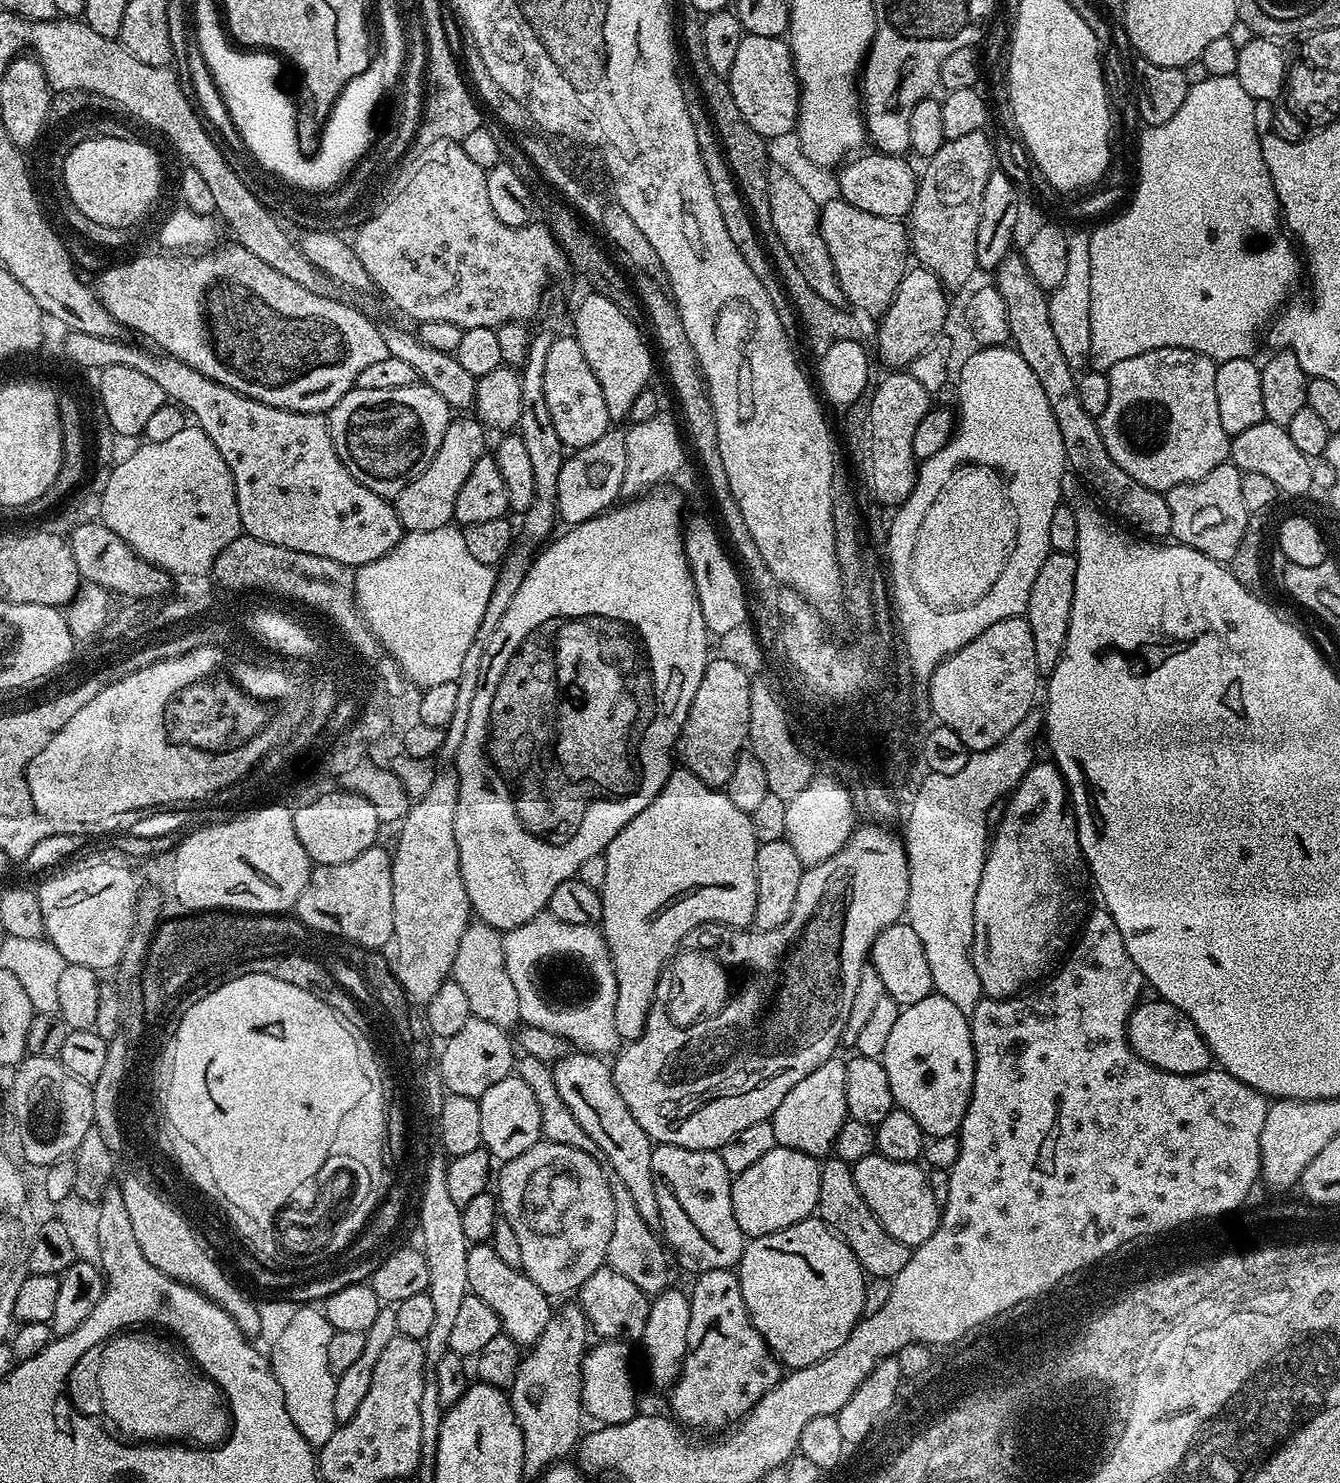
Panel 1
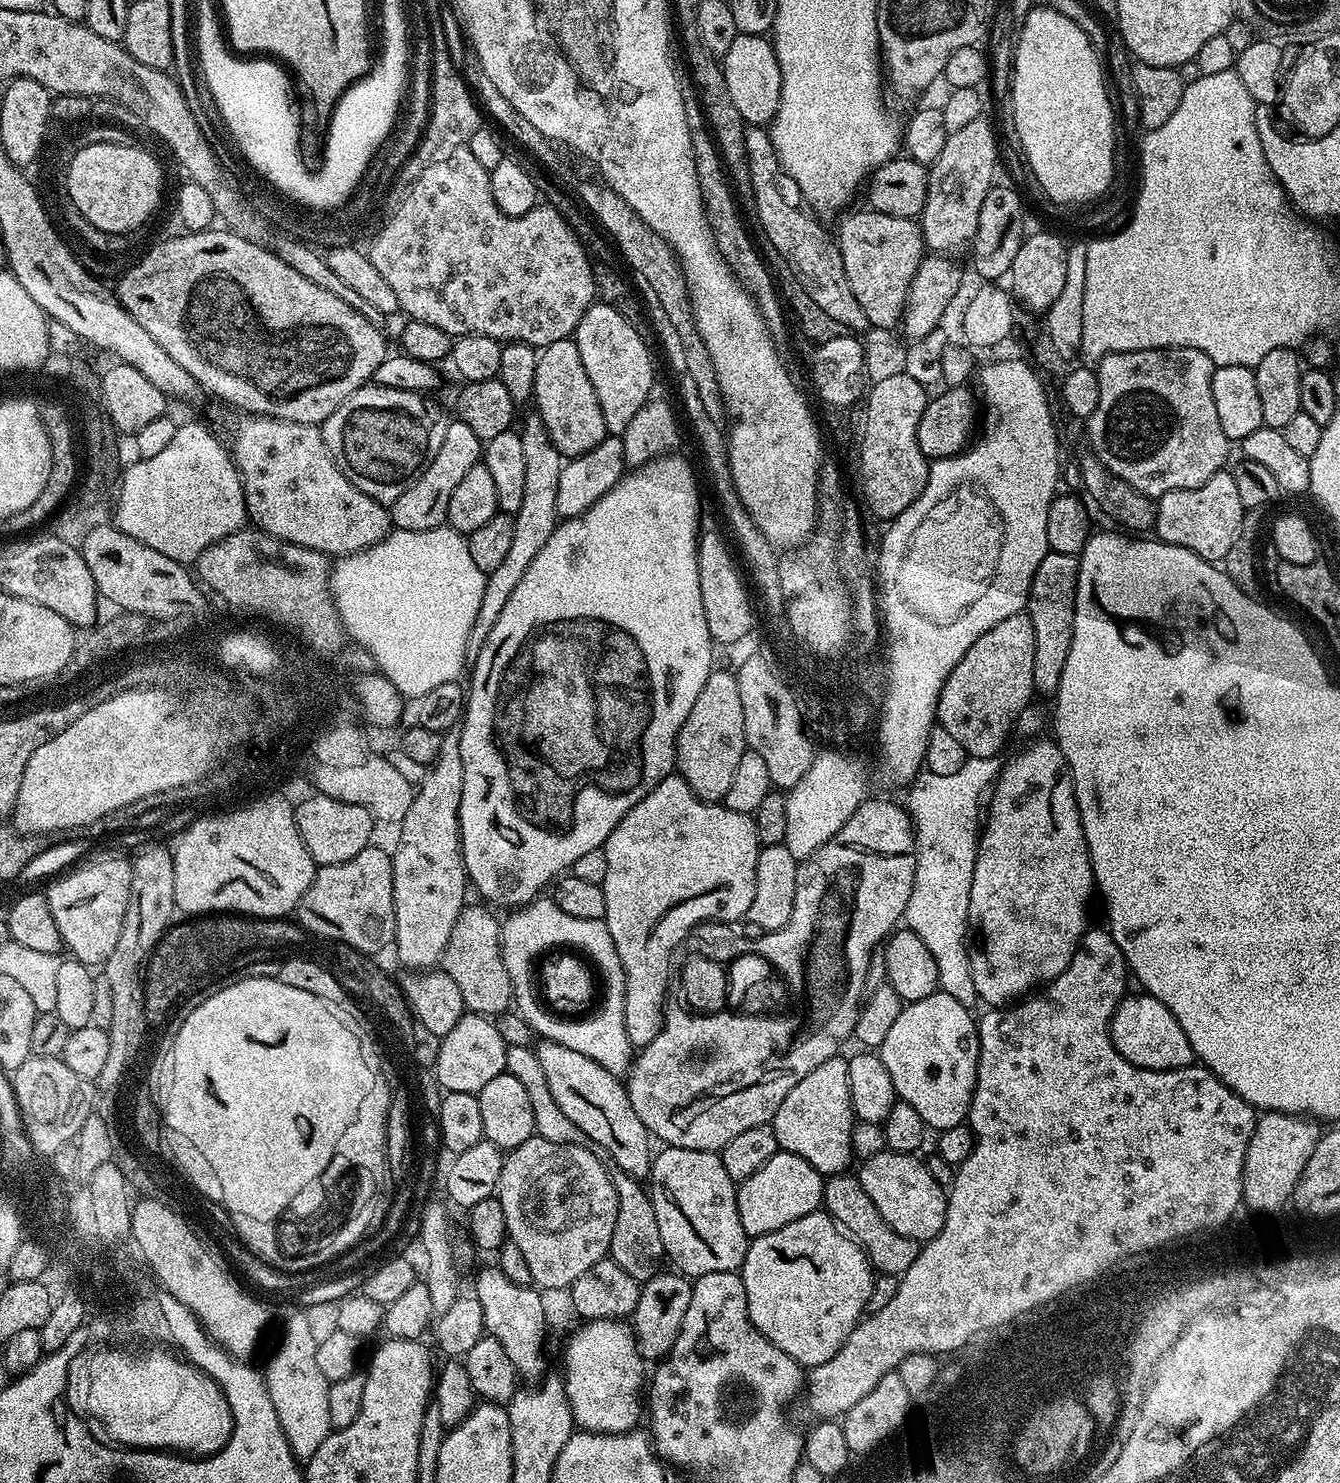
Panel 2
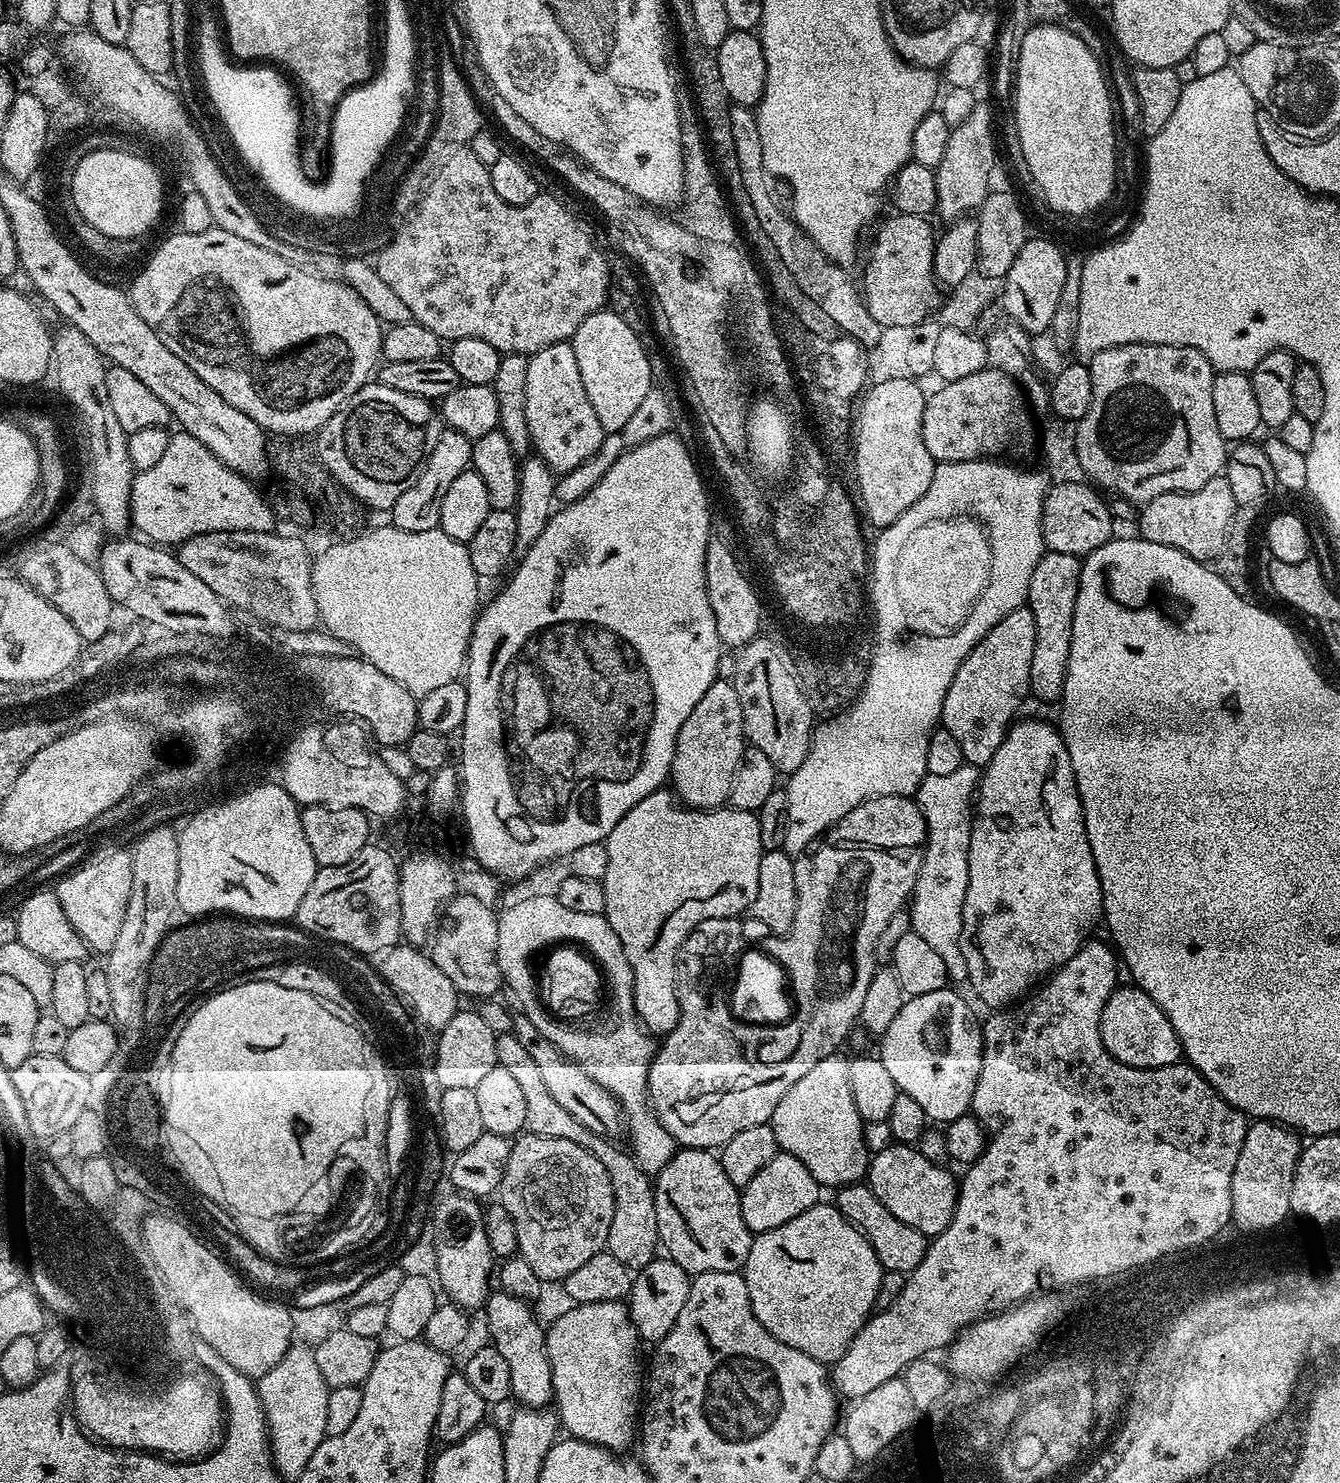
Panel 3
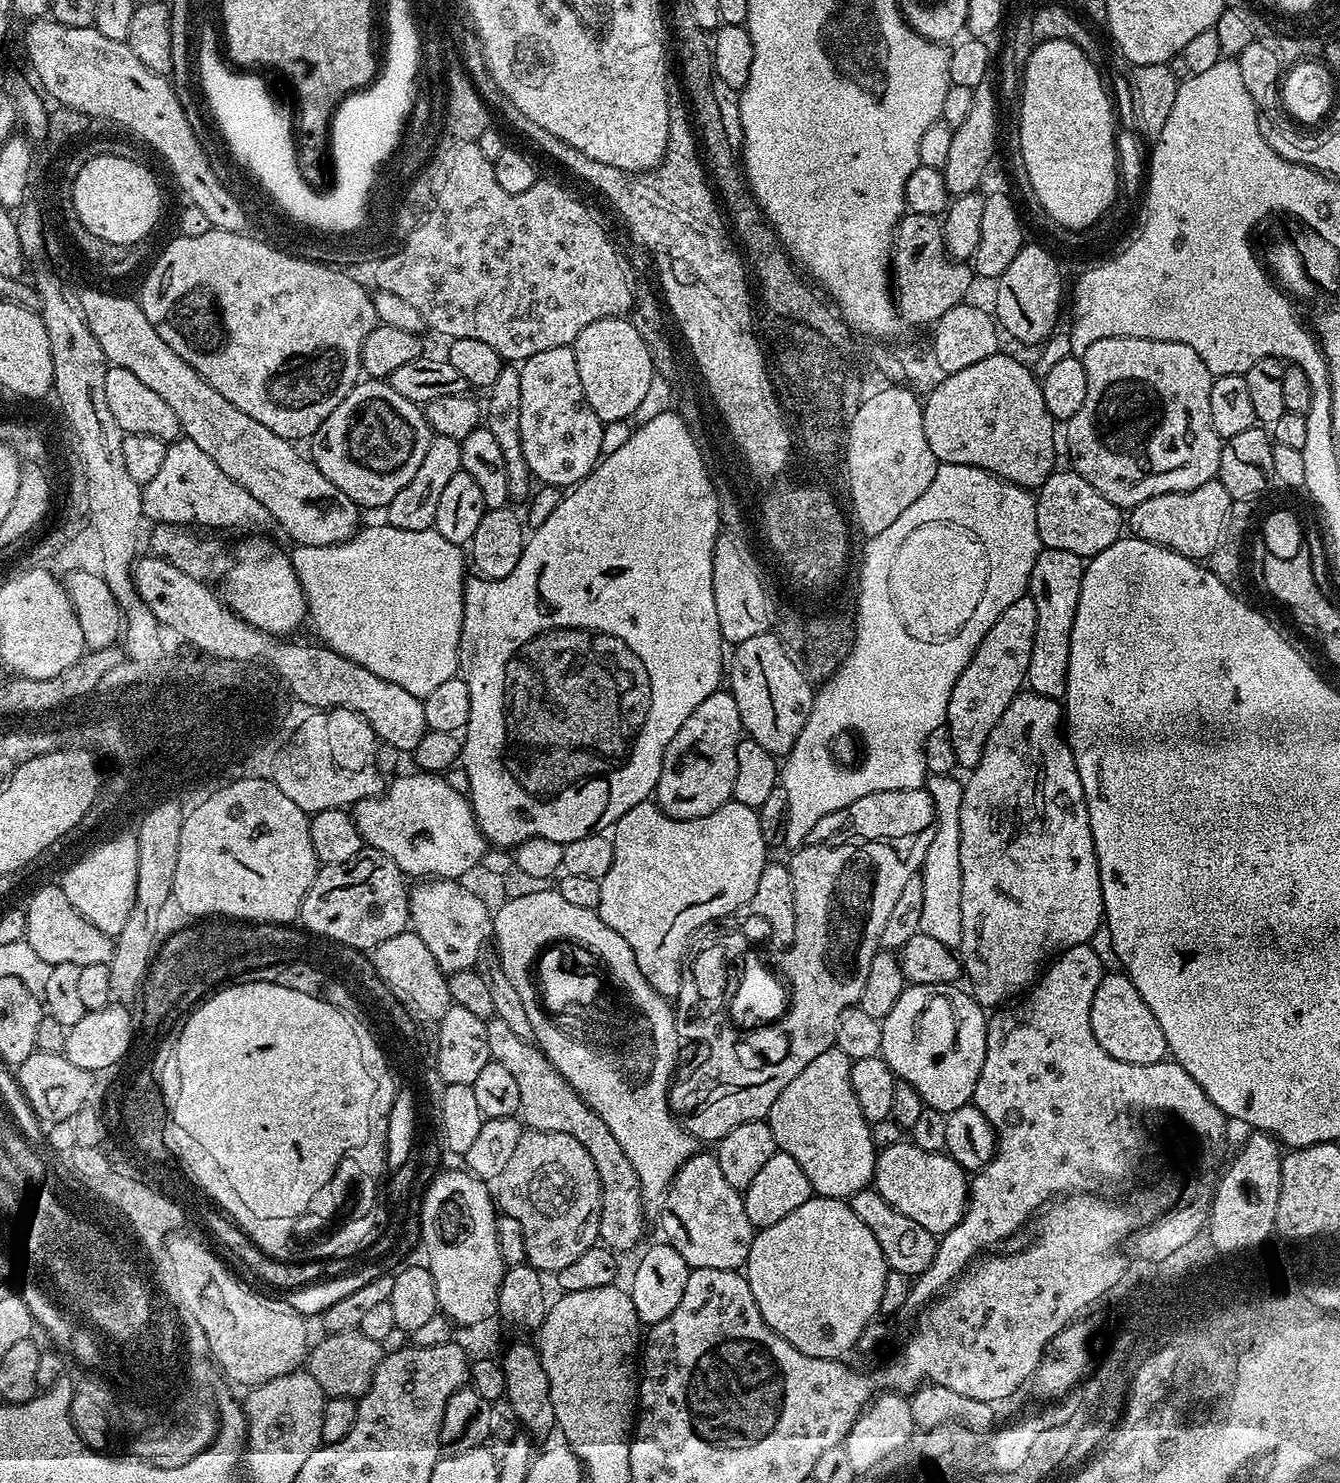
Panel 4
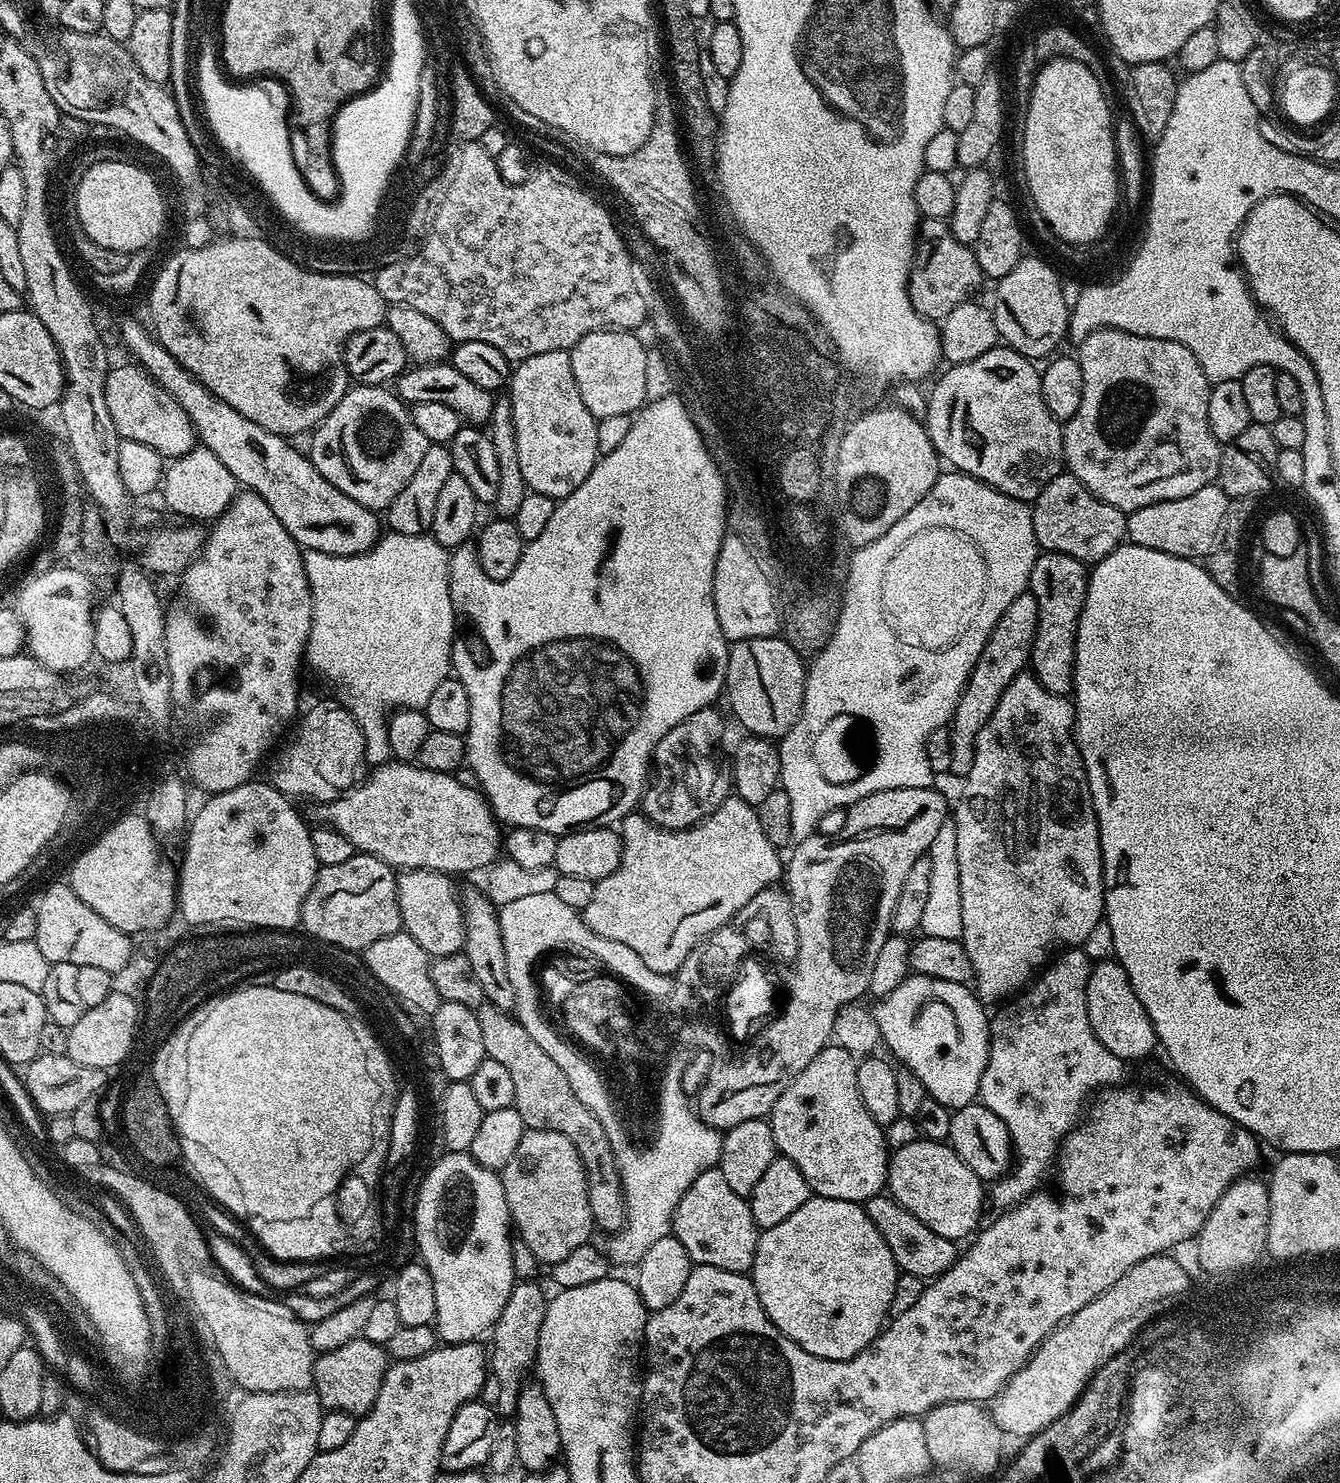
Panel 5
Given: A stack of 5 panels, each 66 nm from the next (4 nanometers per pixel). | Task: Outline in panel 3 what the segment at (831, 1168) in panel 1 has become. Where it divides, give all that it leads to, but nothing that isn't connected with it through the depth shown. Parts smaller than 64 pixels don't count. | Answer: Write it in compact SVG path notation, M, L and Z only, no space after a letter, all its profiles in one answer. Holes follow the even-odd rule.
M857 1182L846 1184L835 1193L834 1203L837 1210L852 1224L859 1232L863 1232L865 1238L874 1246L874 1254L878 1254L878 1262L883 1266L885 1272L910 1273L922 1262L926 1254L930 1240L923 1236L914 1226L906 1226L899 1218L894 1218L882 1202L869 1188L867 1183Z

